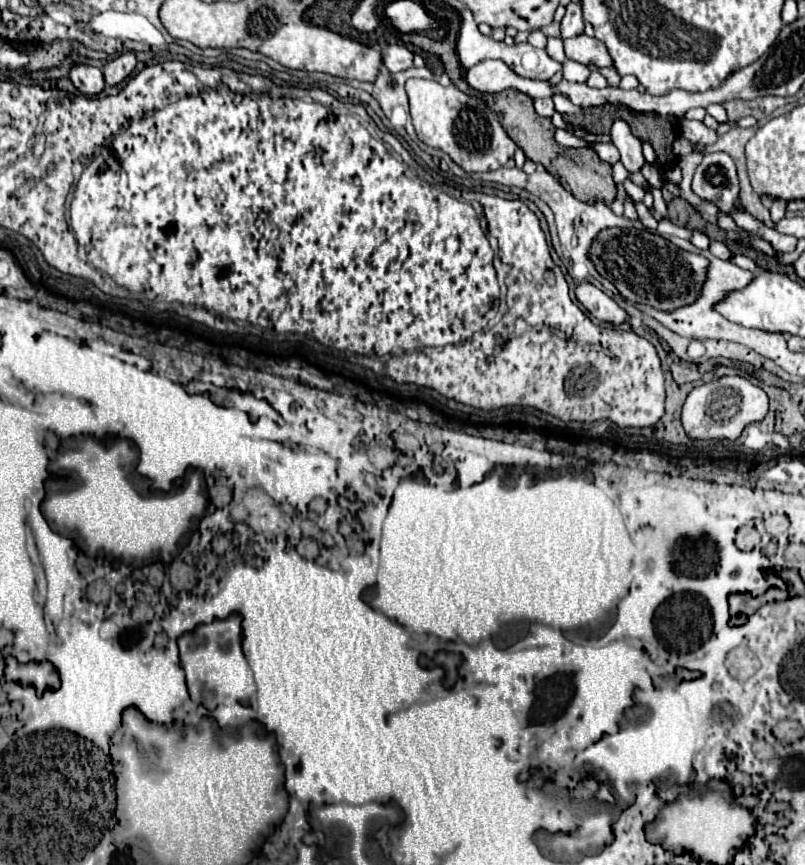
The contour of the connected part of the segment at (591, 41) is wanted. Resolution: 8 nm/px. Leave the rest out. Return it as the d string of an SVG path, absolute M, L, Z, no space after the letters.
M578 35L572 39L564 39L564 51L566 51L568 59L578 61L582 65L612 67L612 59L610 59L606 47L596 37Z

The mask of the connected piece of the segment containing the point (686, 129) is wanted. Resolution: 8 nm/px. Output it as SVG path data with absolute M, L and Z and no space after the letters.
M682 121L682 137L686 137L690 143L702 143L702 145L712 145L716 143L718 135L714 129L706 127L702 121Z

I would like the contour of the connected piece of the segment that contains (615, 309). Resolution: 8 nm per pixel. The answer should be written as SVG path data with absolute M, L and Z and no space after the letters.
M582 283L576 287L576 299L598 319L612 325L622 325L628 321L628 313L616 305L604 291L596 289L590 283Z

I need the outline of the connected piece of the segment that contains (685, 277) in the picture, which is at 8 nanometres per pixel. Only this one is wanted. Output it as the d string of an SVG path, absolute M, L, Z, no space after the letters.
M608 227L598 233L588 253L596 271L614 283L622 297L634 303L646 303L662 311L694 303L704 283L708 261L702 255L682 251L664 237L648 229L620 229Z

